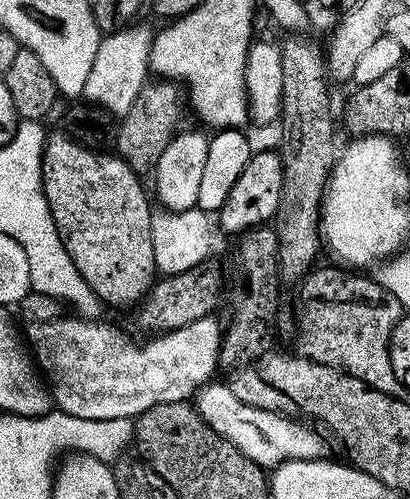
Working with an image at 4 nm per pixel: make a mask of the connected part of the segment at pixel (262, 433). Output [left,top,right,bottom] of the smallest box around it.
[194,382,325,470]

